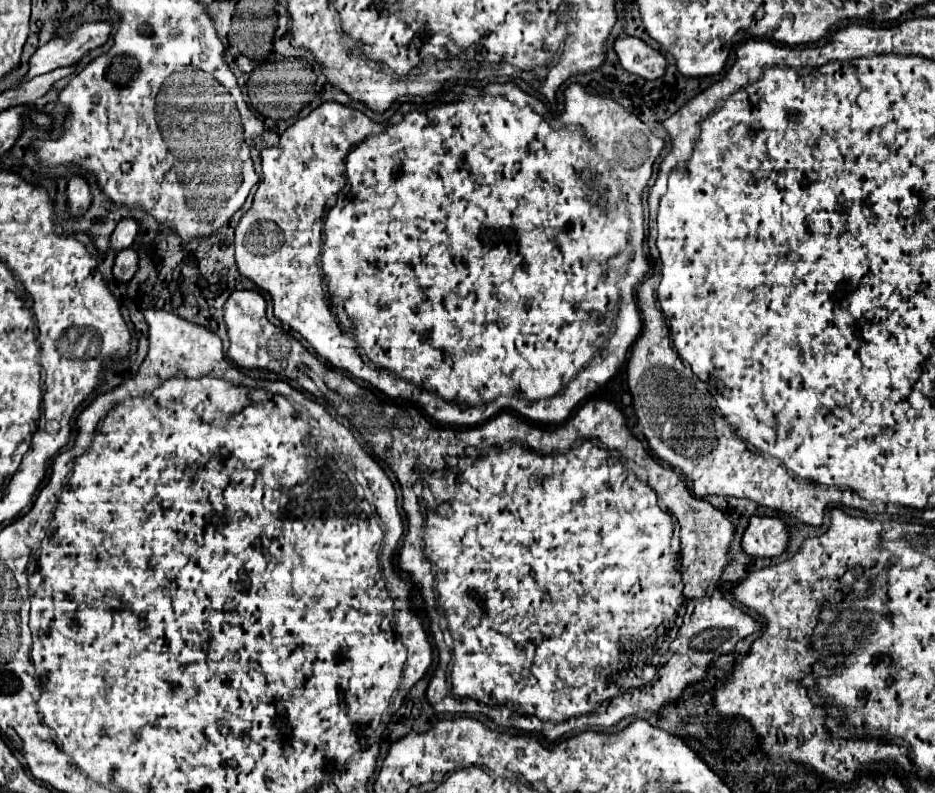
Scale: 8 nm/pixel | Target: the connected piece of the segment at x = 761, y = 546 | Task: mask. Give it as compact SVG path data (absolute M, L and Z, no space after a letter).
M752 516L742 538L742 548L750 556L780 556L788 548L788 528L774 516Z

